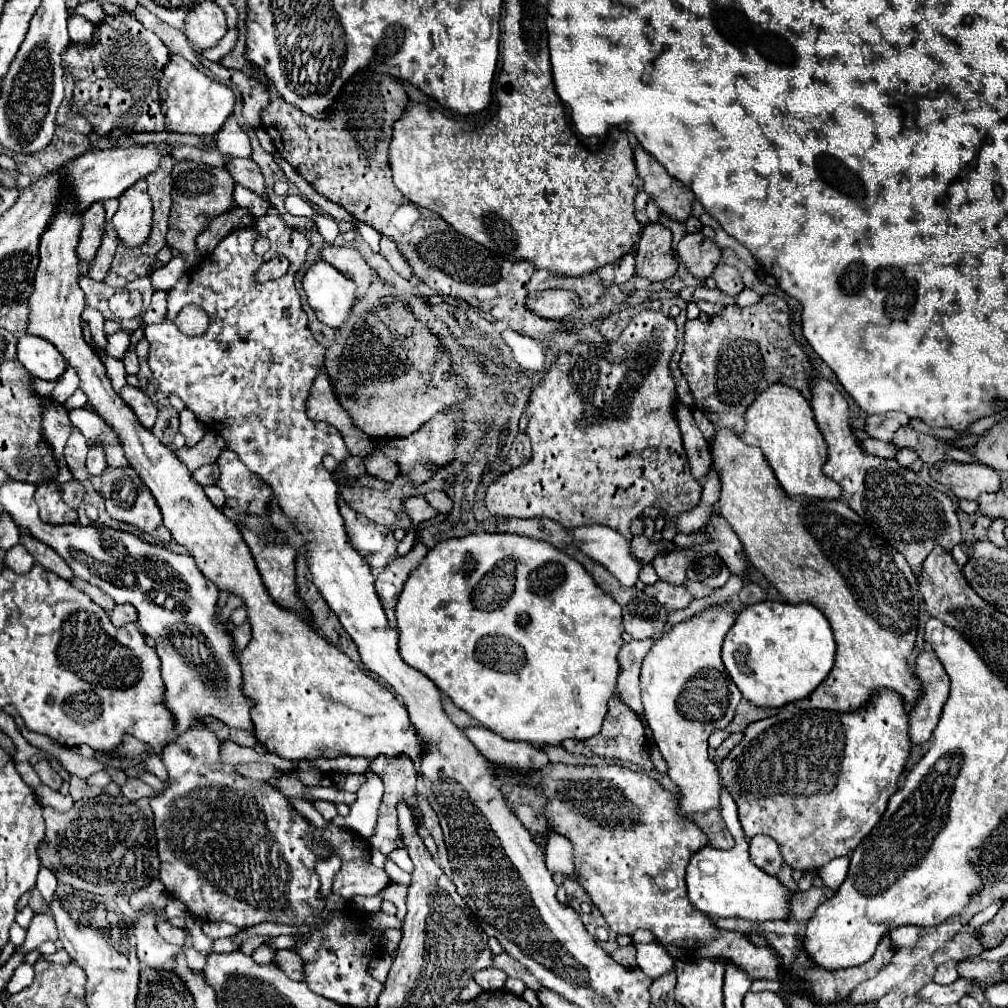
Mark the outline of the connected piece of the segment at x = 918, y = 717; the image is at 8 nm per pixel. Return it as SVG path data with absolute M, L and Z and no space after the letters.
M921 651L915 669L921 677L925 693L909 713L909 737L911 743L925 743L931 739L937 717L949 697L949 677L945 669L941 669L941 663L933 651Z

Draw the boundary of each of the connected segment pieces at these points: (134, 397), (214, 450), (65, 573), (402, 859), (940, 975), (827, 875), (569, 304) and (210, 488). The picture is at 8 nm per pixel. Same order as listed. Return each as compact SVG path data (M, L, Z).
M125 385L125 389L121 389L121 399L133 409L133 413L137 415L139 423L145 427L145 429L151 429L153 423L155 423L155 417L157 417L157 409L155 405L149 401L149 397L137 389L137 387L131 387L131 385Z
M207 433L197 445L193 447L183 447L183 449L175 449L171 445L173 453L177 455L177 459L189 469L189 473L193 473L195 469L199 469L201 465L211 465L217 461L221 449L225 449L225 441L221 441L221 437L217 437L217 433Z
M25 531L21 533L21 539L23 539L25 549L33 555L33 559L41 567L53 571L55 575L59 575L65 581L73 581L73 571L69 569L69 565L65 565L65 561L61 561L61 557L57 557L57 553L53 553L53 549L49 549L47 545L41 545L37 541L33 541L33 537L29 537L29 533L25 533Z
M405 847L391 851L387 857L389 857L393 863L397 863L403 871L407 871L407 873L413 871L413 863L411 863L411 857L409 857L409 853Z
M951 960L941 965L935 972L933 980L941 985L947 985L954 982L959 974L957 972L957 962Z
M837 857L837 859L829 861L829 865L825 865L825 869L819 869L819 877L823 879L823 885L825 887L837 891L839 885L847 877L847 869L849 869L849 859Z
M547 289L529 293L527 305L533 313L545 319L565 319L581 311L581 299L577 293L567 289Z
M205 485L203 489L205 489L205 495L209 497L209 501L211 501L217 509L221 509L221 507L225 505L225 495L221 493L221 489L219 489L217 485Z

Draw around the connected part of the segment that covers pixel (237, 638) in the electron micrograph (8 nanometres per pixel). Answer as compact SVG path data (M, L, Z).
M245 623L243 627L233 627L233 641L235 641L235 655L239 655L243 649L245 649L245 645L249 643L249 639L251 639L251 633L249 633L249 623Z

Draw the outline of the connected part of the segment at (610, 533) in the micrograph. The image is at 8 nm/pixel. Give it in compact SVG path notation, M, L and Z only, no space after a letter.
M589 525L577 531L573 529L573 541L585 555L613 573L621 585L631 587L639 579L641 563L635 561L629 541L623 539L621 533L603 525Z

